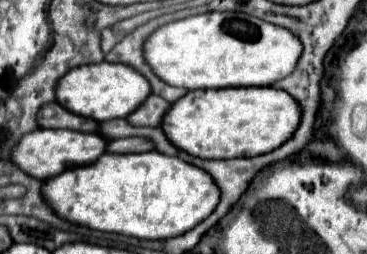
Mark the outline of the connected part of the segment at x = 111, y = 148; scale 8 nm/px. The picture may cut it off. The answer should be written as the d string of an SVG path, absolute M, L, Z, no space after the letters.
M120 138L120 140L110 140L108 142L108 152L146 152L146 150L154 150L152 146L154 142L148 138Z

